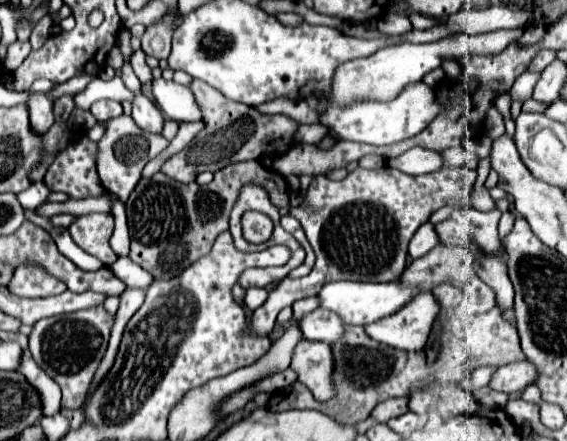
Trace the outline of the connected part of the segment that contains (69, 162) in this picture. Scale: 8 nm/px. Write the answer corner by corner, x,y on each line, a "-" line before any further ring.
81,133
79,139
75,139
75,145
51,165
45,175
45,185
51,191
63,191
73,199
103,195
95,169
95,145
97,143

